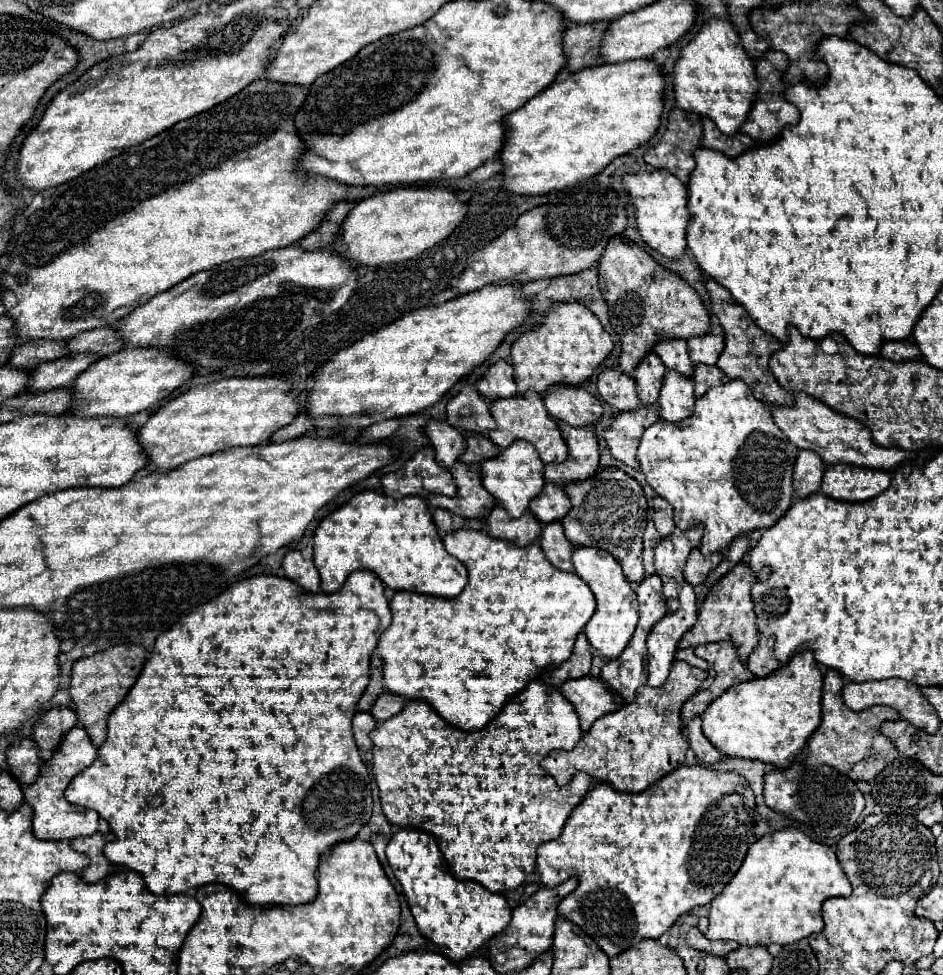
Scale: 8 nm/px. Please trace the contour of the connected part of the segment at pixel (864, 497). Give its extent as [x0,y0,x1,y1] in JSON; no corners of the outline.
[820,465,892,503]

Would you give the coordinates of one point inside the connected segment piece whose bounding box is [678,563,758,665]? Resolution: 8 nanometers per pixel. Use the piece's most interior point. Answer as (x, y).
(727, 614)

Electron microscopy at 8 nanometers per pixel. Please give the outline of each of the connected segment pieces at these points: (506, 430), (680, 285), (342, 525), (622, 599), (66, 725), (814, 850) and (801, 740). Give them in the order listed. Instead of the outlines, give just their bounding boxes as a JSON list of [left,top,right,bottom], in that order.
[[488,391,568,463],[598,237,710,375],[314,491,468,599],[572,547,638,659],[32,707,76,761],[706,829,852,947],[702,653,822,769]]

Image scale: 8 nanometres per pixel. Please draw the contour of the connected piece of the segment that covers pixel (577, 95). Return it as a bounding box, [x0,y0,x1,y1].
[502,59,664,195]

